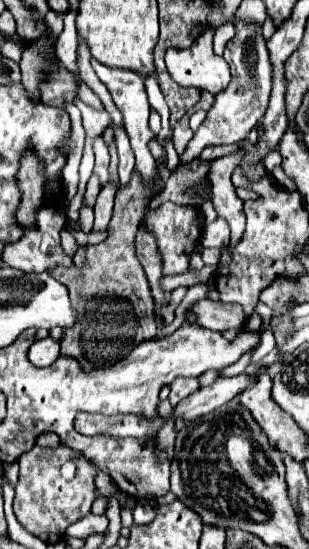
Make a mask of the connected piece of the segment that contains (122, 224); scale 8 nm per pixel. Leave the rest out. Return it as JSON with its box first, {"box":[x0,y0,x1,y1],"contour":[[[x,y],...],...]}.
{"box":[51,171,157,369],"contour":[[[137,171],[131,173],[131,181],[121,185],[115,195],[113,217],[107,227],[107,239],[91,245],[87,249],[87,263],[83,269],[61,267],[53,269],[51,275],[69,287],[75,309],[79,309],[79,319],[71,329],[63,331],[61,355],[75,357],[81,367],[99,369],[115,363],[125,357],[135,345],[157,335],[157,325],[153,323],[153,297],[149,281],[143,273],[143,267],[135,255],[135,233],[147,211],[151,189],[143,185],[143,179]]]}

